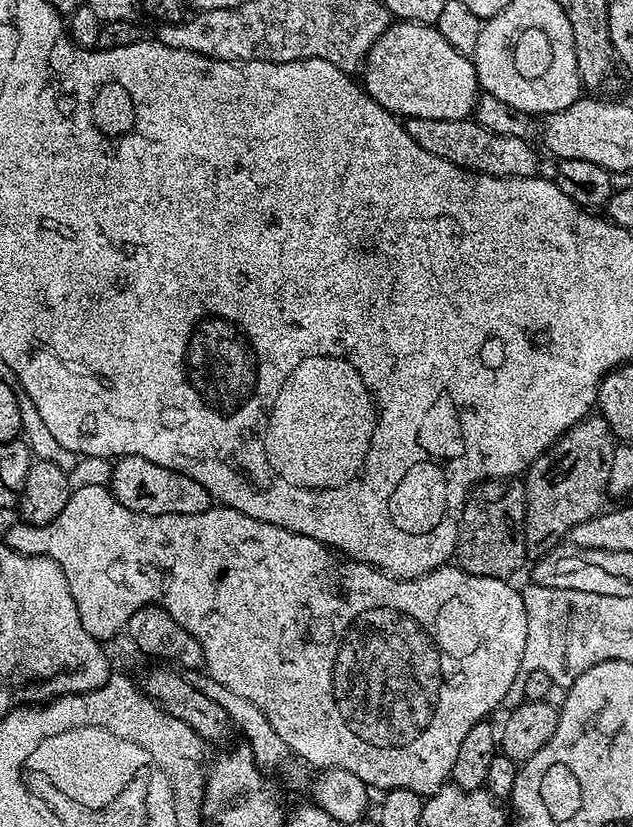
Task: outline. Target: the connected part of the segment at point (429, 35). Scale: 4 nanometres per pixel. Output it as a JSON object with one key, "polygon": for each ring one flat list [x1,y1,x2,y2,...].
{"polygon":[[410,20,389,23,368,51,367,68,368,96,397,117,467,120,473,115,478,95,476,67,433,25]]}

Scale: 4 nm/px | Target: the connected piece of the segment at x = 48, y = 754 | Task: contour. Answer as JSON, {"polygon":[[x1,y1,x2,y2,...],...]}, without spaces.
{"polygon":[[68,732,68,740,44,740,44,748,28,748,28,762,32,764,30,772,48,776,48,780,54,784,56,794,84,796,84,788,92,788,92,780,108,780,108,788,116,788,116,780,132,780,132,764,140,764,140,748,124,748,124,740,108,740,108,732]]}

